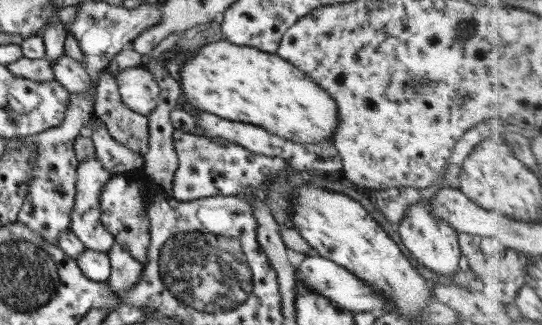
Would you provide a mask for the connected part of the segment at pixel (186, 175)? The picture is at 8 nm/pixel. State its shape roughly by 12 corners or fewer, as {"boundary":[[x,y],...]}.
{"boundary":[[173,128],[170,197],[259,192],[288,167],[226,139]]}

